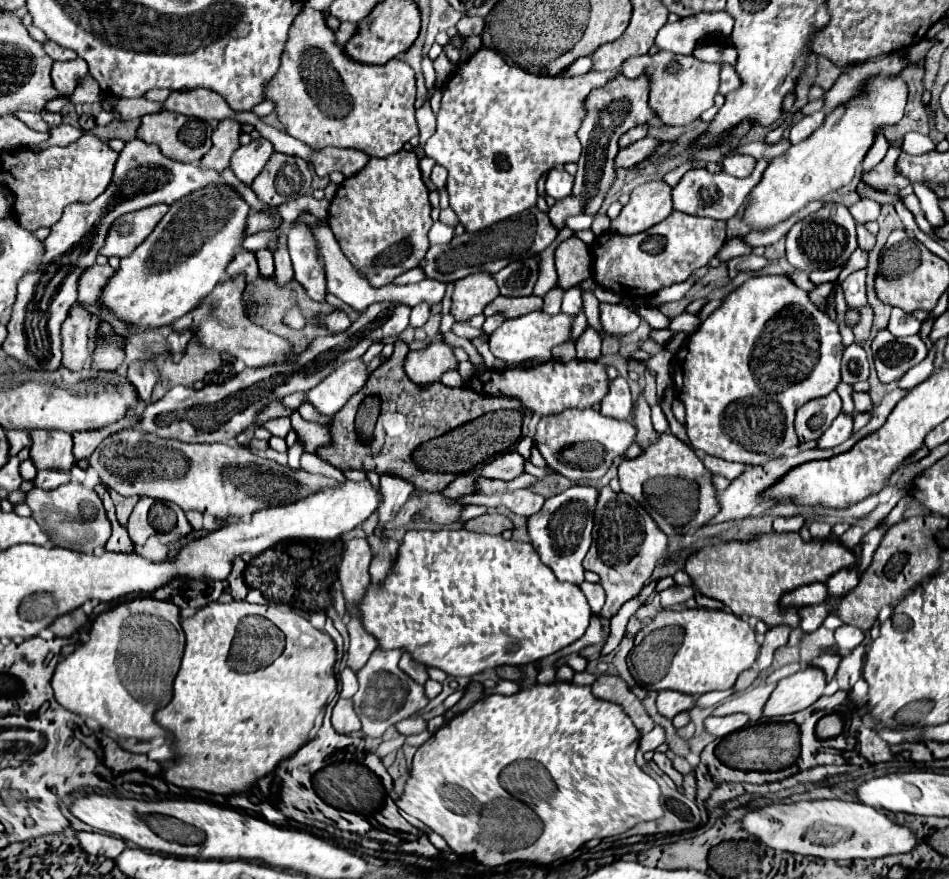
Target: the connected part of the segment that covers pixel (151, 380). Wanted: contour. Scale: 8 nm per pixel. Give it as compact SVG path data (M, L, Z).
M131 362L127 370L127 380L135 388L139 402L147 404L153 392L153 386L157 382L157 368L145 368L145 364Z

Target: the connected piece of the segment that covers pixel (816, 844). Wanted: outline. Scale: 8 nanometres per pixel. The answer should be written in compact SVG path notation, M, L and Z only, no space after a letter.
M803 800L795 804L771 804L749 812L743 820L743 828L773 850L819 856L827 860L883 858L891 854L907 854L917 846L917 836L911 828L895 824L891 818L871 806L845 800Z

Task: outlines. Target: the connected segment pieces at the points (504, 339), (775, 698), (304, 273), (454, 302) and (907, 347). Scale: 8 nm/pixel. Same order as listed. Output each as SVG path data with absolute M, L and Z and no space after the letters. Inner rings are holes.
M529 312L525 316L519 316L515 320L503 322L491 336L489 336L489 348L495 358L499 358L505 364L517 364L525 362L529 358L539 358L541 362L551 360L551 348L557 344L563 344L569 340L569 330L571 330L573 318L567 314L557 314L549 316L545 312Z
M819 668L799 670L797 674L783 678L771 692L763 708L763 718L771 720L777 716L805 710L817 698L823 696L823 690L825 690L825 674Z
M299 222L287 230L287 246L295 268L295 280L305 288L311 300L325 302L325 264L317 256L317 240L313 240L309 226Z
M479 272L477 276L467 276L455 282L455 292L451 296L451 314L455 322L467 322L481 314L489 302L499 296L493 276Z
M881 330L873 340L873 356L879 380L893 382L927 356L927 346L919 336L895 338L891 332Z

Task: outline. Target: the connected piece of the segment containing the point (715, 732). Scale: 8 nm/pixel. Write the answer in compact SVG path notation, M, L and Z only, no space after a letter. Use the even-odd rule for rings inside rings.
M733 714L733 716L709 716L705 722L703 722L703 728L707 734L711 736L717 736L717 738L723 738L731 732L737 732L741 730L743 726L747 726L749 718L745 714Z

